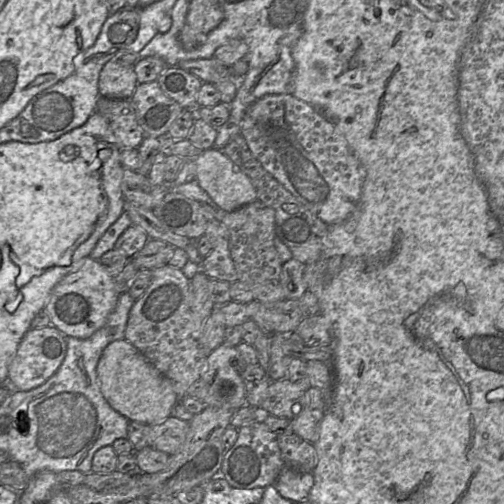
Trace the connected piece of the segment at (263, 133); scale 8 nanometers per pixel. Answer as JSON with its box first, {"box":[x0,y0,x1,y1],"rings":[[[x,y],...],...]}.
{"box":[240,93,364,225],"rings":[[[291,93],[265,95],[247,109],[240,133],[263,168],[327,225],[341,223],[353,214],[362,194],[364,169],[345,137],[320,111]]]}

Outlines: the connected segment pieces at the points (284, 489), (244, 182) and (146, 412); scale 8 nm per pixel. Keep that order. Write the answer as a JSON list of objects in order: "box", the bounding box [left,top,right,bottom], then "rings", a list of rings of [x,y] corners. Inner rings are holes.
[{"box":[273,466,313,503],"rings":[[[286,466],[273,483],[280,495],[293,503],[307,500],[313,484],[312,472],[300,473]]]},{"box":[194,147,257,212],"rings":[[[214,147],[203,150],[194,163],[195,180],[223,211],[232,212],[257,200],[249,177],[222,150]]]},{"box":[97,339,178,425],"rings":[[[126,339],[115,340],[105,347],[97,365],[97,378],[101,393],[109,405],[130,421],[147,425],[160,424],[172,415],[172,410],[178,401],[178,396],[175,393],[171,380],[161,374],[143,354]]]}]

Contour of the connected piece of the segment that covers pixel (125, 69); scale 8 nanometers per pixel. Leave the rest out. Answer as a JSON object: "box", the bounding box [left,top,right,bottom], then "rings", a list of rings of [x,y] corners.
{"box":[99,61,138,99],"rings":[[[108,61],[99,75],[99,93],[110,99],[131,99],[138,83],[133,65]]]}

